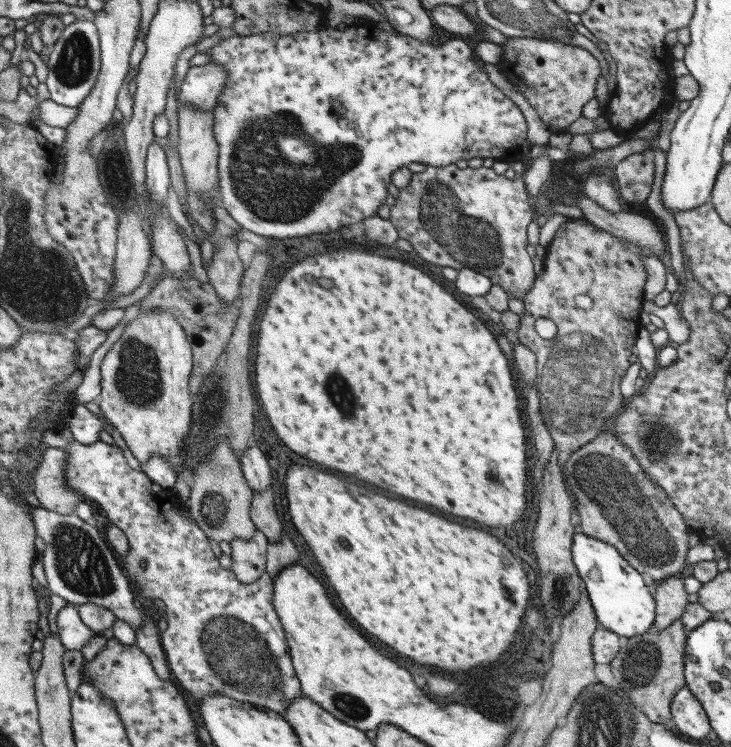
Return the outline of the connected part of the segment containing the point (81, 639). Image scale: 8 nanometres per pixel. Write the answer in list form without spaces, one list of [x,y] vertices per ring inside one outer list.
[[[68,602],[57,614],[57,627],[60,640],[68,650],[81,650],[97,634],[81,621],[77,605]]]

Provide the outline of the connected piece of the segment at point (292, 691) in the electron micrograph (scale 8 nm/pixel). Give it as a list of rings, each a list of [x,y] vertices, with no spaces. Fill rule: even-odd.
[[[72,440],[65,452],[68,456],[65,466],[68,487],[78,495],[88,496],[97,502],[113,525],[129,540],[128,553],[121,559],[136,596],[152,600],[160,598],[166,605],[168,627],[160,632],[161,645],[169,669],[176,677],[175,682],[196,700],[223,694],[284,716],[290,703],[303,692],[291,661],[284,627],[272,604],[273,579],[268,572],[263,572],[257,581],[243,583],[231,568],[222,568],[204,531],[194,521],[174,511],[184,510],[188,505],[182,503],[170,488],[162,487],[144,472],[132,469],[117,446],[101,441],[84,446]],[[142,561],[146,561],[146,566],[141,566]]]

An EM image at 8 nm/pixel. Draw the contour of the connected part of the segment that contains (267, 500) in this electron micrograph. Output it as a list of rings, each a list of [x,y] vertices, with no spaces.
[[[270,487],[253,494],[249,515],[255,527],[267,536],[268,542],[276,542],[281,539],[283,533],[282,524],[276,513],[274,494],[272,494]]]

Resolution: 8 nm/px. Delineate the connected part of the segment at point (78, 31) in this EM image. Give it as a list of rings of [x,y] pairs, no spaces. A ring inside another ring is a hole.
[[[77,20],[74,24],[65,26],[64,32],[60,38],[48,49],[48,58],[46,62],[48,67],[48,78],[46,84],[49,88],[50,99],[62,106],[70,108],[78,107],[82,101],[91,93],[96,84],[101,66],[101,46],[99,45],[99,34],[97,26],[92,21]]]

